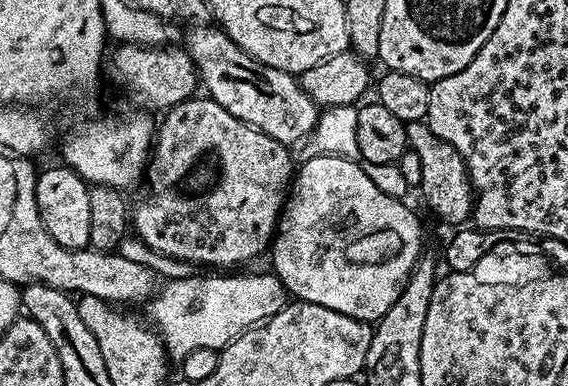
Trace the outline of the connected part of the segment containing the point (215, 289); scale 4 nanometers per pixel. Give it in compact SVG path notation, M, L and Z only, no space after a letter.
M212 271L209 277L201 277L201 275L195 275L190 278L182 278L177 281L165 280L163 282L162 288L147 302L148 313L150 316L156 320L156 325L154 324L155 332L158 334L161 341L164 342L164 351L168 354L169 358L173 362L179 363L186 359L186 355L190 355L190 351L198 351L199 349L214 349L221 350L232 342L233 339L238 336L238 334L244 332L245 329L254 329L258 325L264 324L264 322L270 320L274 315L278 315L278 311L282 311L286 302L289 300L290 294L287 289L285 289L282 282L278 280L276 274L271 271L265 271L265 273L240 273L244 271L236 271L236 273L231 277L231 272L228 271Z

